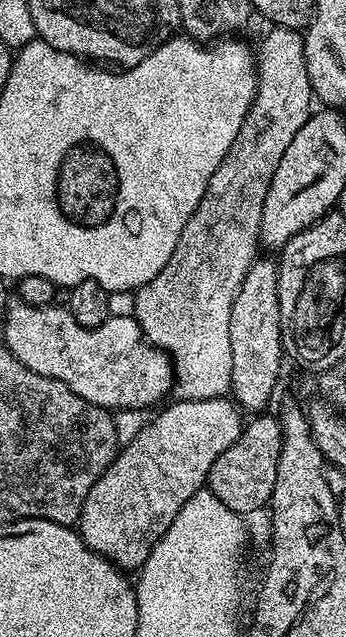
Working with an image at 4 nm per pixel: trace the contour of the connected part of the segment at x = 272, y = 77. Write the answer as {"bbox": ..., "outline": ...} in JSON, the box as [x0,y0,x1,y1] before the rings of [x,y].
{"bbox":[132,26,312,399],"outline":[[[271,26],[269,30],[262,44],[256,47],[258,88],[244,117],[244,125],[240,125],[240,133],[236,133],[236,141],[232,141],[232,149],[228,149],[224,161],[220,161],[220,169],[212,173],[200,205],[196,205],[188,225],[184,225],[184,233],[180,233],[180,241],[176,241],[172,257],[168,257],[168,265],[133,296],[132,318],[140,325],[142,338],[165,351],[174,365],[172,391],[178,399],[221,399],[230,395],[232,341],[228,341],[228,317],[232,317],[232,301],[236,301],[240,281],[256,258],[254,246],[257,248],[260,243],[260,217],[272,173],[276,173],[276,165],[280,165],[280,157],[284,157],[284,149],[288,149],[300,125],[312,114],[303,36],[292,27]]]}

